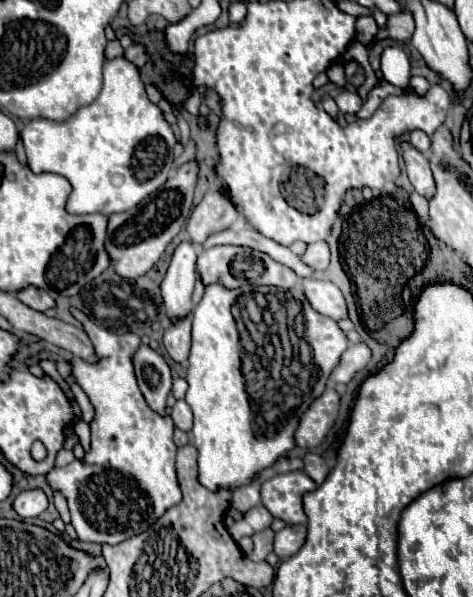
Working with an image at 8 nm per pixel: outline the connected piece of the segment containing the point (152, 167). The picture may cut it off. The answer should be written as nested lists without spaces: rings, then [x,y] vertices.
[[[123,57],[107,61],[103,65],[103,89],[99,97],[89,105],[81,107],[73,119],[65,123],[53,123],[49,119],[31,119],[23,131],[21,139],[27,151],[27,165],[33,173],[57,173],[63,175],[73,191],[67,199],[67,211],[71,215],[113,215],[125,213],[139,205],[147,195],[157,191],[165,181],[173,165],[173,145],[175,135],[157,105],[147,99],[145,85],[139,79],[137,67],[133,67]]]

